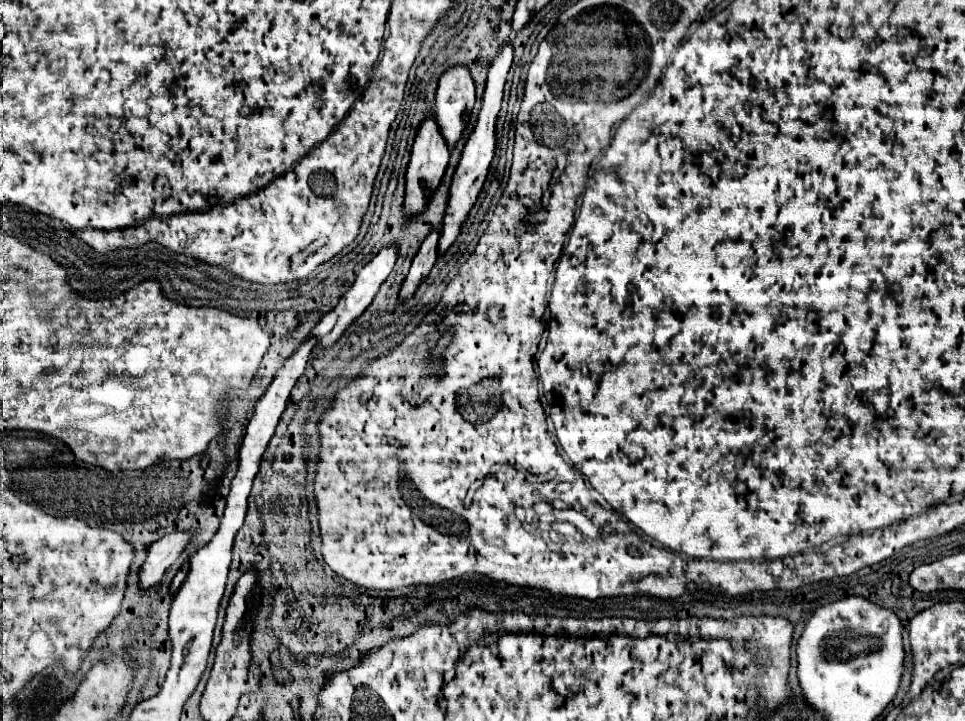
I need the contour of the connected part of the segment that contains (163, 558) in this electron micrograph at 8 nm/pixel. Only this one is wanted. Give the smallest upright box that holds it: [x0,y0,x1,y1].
[140,530,194,588]

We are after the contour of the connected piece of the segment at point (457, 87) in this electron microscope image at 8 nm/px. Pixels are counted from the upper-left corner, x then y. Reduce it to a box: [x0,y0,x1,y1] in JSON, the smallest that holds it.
[434,66,474,150]

